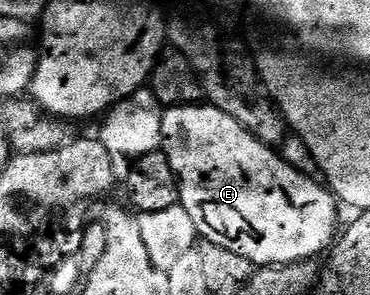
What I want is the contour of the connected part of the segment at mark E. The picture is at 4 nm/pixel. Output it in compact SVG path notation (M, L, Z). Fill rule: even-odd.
M200 103L198 105L173 105L162 110L161 135L163 142L161 151L169 159L169 167L173 167L176 177L179 179L179 204L189 213L193 219L198 236L205 241L217 243L217 247L225 247L225 251L237 251L245 255L252 265L256 267L282 267L284 265L297 265L301 261L311 261L315 259L322 249L330 250L336 240L339 229L339 209L340 202L326 184L320 183L316 178L307 177L301 171L293 168L289 162L272 146L264 145L258 137L241 124L237 119L233 119L224 110L219 110L213 104Z

